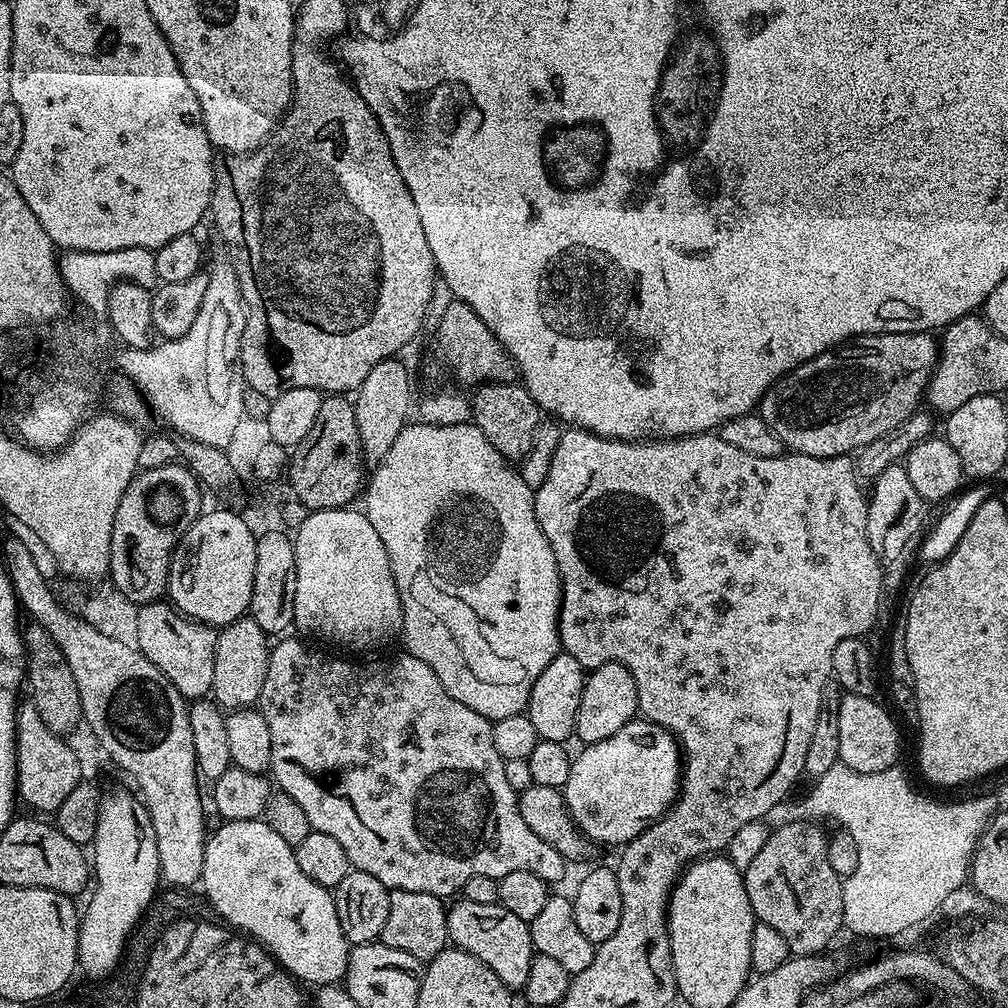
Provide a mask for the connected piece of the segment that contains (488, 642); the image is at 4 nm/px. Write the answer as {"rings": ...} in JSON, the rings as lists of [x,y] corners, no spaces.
{"rings":[[[409,422],[405,424],[402,434],[394,438],[394,446],[386,450],[379,464],[371,469],[372,481],[367,481],[366,491],[363,493],[362,511],[370,518],[370,526],[378,532],[382,546],[390,558],[390,570],[394,574],[394,582],[398,586],[398,594],[402,602],[402,641],[407,655],[418,658],[438,674],[438,682],[462,706],[470,706],[478,714],[482,714],[493,722],[502,718],[510,718],[510,714],[524,712],[528,707],[530,690],[534,682],[538,682],[538,674],[550,666],[550,662],[561,652],[560,631],[560,575],[558,566],[554,562],[554,552],[542,534],[542,526],[538,526],[538,518],[534,510],[534,490],[520,477],[519,471],[482,434],[478,425],[465,422],[438,426],[423,422]]]}

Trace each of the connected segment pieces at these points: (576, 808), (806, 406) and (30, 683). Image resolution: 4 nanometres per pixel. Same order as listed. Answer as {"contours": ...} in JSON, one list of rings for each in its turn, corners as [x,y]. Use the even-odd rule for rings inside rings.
{"contours":[[[[643,718],[631,720],[618,734],[602,738],[602,742],[581,747],[575,753],[570,778],[563,786],[564,801],[574,822],[595,845],[629,844],[634,837],[642,834],[655,824],[676,801],[682,775],[682,753],[676,739],[662,726]]],[[[879,332],[876,336],[857,336],[829,351],[810,358],[805,364],[799,364],[794,371],[787,372],[761,397],[758,405],[758,415],[768,424],[769,430],[780,439],[785,449],[801,452],[814,458],[847,456],[865,448],[870,442],[880,440],[889,432],[896,431],[898,426],[902,426],[902,422],[909,420],[918,411],[928,390],[928,379],[932,377],[932,371],[936,369],[937,355],[937,337],[926,332]]],[[[31,625],[32,628],[25,629],[25,685],[30,688],[28,696],[31,704],[35,706],[42,722],[45,723],[52,733],[60,736],[68,736],[83,721],[81,710],[81,694],[74,679],[74,672],[70,670],[70,664],[66,656],[58,647],[49,634],[40,625]]]]}

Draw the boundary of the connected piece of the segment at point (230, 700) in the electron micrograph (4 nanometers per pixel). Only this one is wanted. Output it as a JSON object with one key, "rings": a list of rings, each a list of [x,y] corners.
{"rings":[[[250,618],[230,622],[216,632],[211,695],[221,709],[250,708],[259,701],[262,682],[266,680],[269,651],[269,637],[258,626],[258,622]]]}

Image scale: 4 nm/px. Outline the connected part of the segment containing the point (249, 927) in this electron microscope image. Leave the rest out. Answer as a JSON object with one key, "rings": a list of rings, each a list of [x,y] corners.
{"rings":[[[263,819],[225,820],[219,826],[221,828],[218,829],[213,836],[211,833],[204,841],[204,878],[202,881],[202,889],[204,888],[205,894],[208,895],[208,900],[212,903],[213,910],[221,916],[219,919],[223,921],[225,925],[233,924],[233,926],[236,927],[233,929],[247,934],[251,939],[267,948],[277,964],[288,971],[289,976],[295,978],[297,981],[303,982],[305,985],[307,985],[306,983],[314,984],[313,986],[339,985],[348,974],[348,953],[350,951],[350,945],[346,934],[342,930],[342,926],[338,922],[335,895],[333,895],[329,889],[323,888],[318,882],[314,882],[314,878],[306,878],[306,874],[302,874],[302,869],[298,867],[295,847],[286,843],[279,834],[274,834],[274,830],[270,830],[270,826],[265,824]]]}

